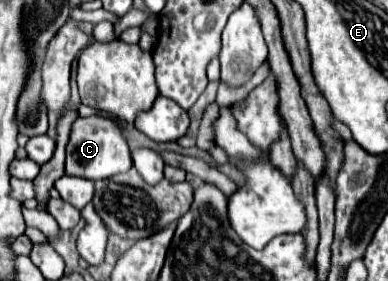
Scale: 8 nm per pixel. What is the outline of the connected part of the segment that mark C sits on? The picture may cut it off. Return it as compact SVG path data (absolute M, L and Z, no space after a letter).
M101 116L75 120L71 138L67 144L67 160L65 160L65 172L69 176L79 176L87 180L105 180L107 176L129 172L131 166L133 166L133 160L131 160L127 140L123 138L119 126L113 120L107 120Z

